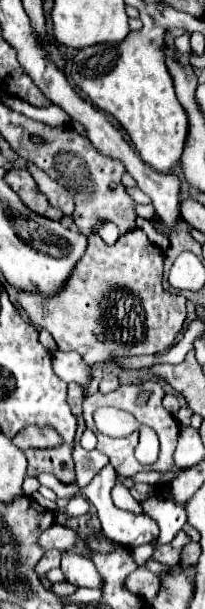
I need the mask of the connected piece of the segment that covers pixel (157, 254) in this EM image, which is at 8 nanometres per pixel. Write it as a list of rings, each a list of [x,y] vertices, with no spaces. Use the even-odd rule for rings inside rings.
[[[141,229],[121,235],[115,245],[105,245],[99,235],[91,235],[83,259],[57,297],[43,299],[41,295],[19,291],[19,303],[31,323],[53,335],[61,351],[77,351],[87,365],[103,361],[109,355],[157,355],[173,347],[185,323],[187,305],[183,295],[173,295],[163,289],[161,277],[163,251],[153,245]],[[113,287],[129,287],[129,291],[141,299],[141,307],[145,307],[145,335],[141,335],[141,343],[129,343],[129,347],[125,347],[125,343],[113,343],[113,339],[105,335],[105,327],[101,327],[101,299],[105,299],[105,291],[113,291]]]

